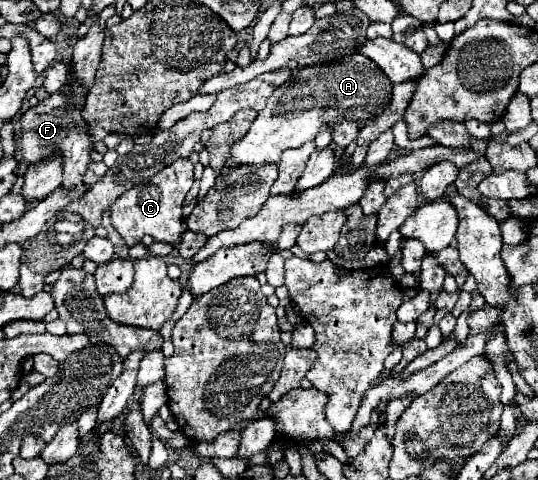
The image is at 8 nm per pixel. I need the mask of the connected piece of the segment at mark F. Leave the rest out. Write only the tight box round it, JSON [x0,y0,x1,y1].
[20,92,94,190]

